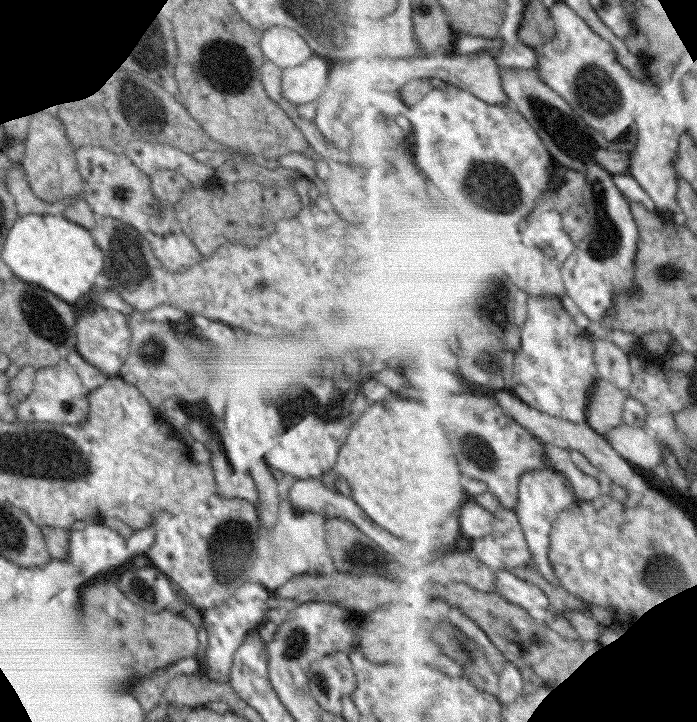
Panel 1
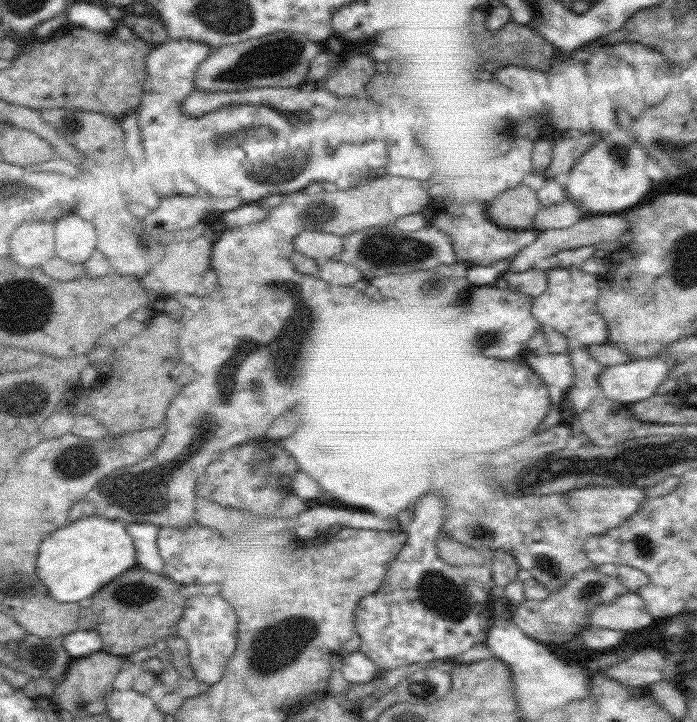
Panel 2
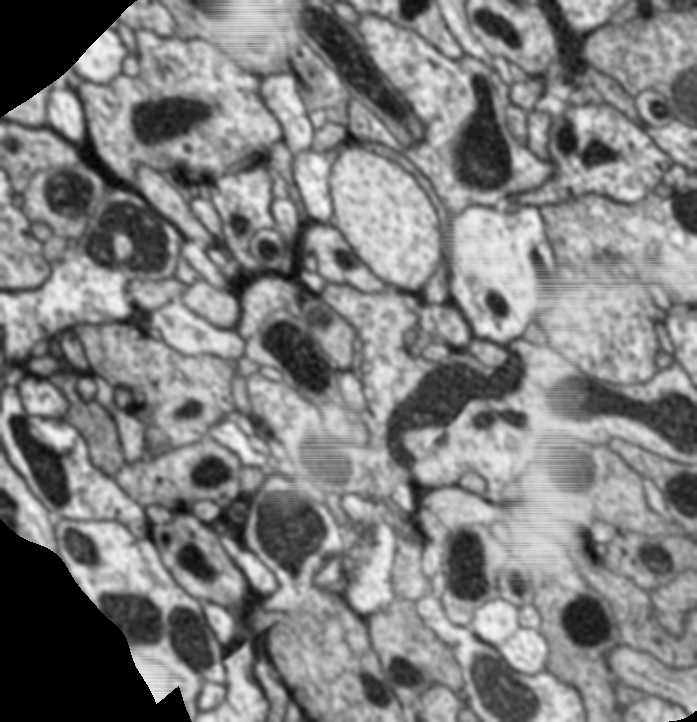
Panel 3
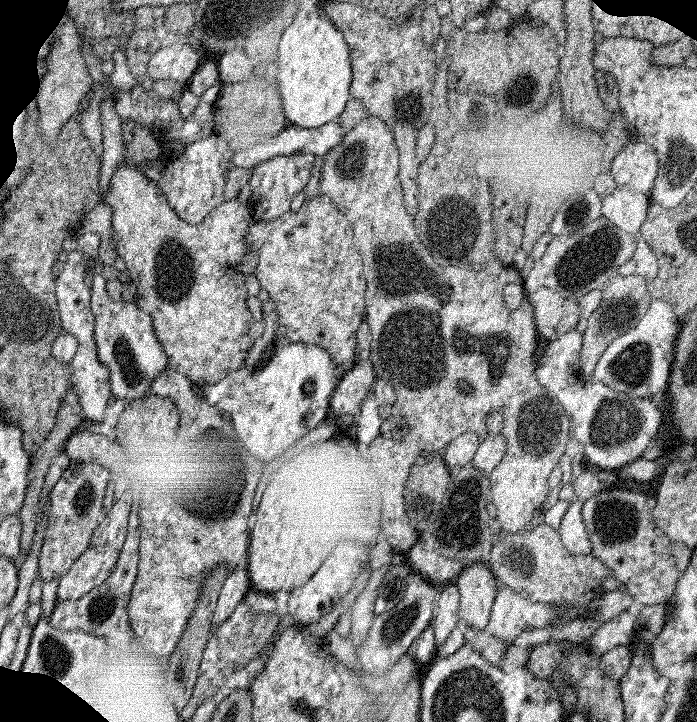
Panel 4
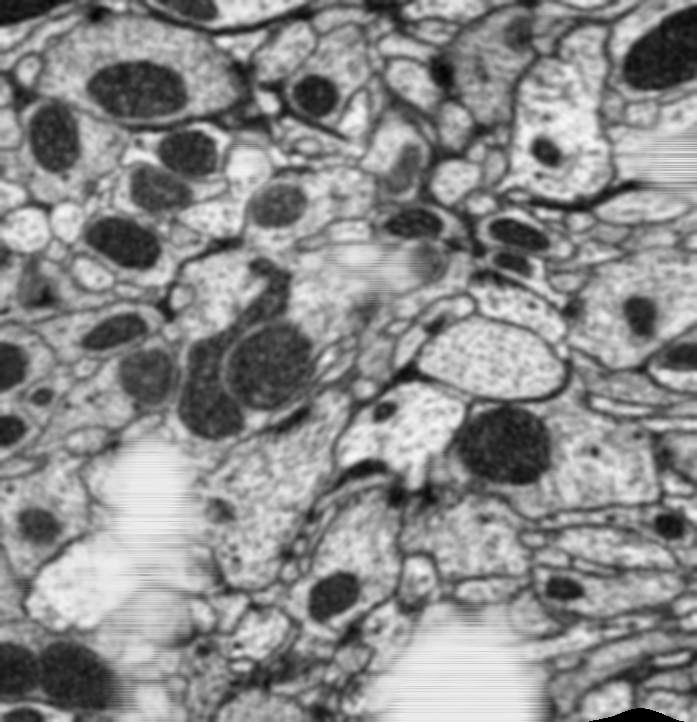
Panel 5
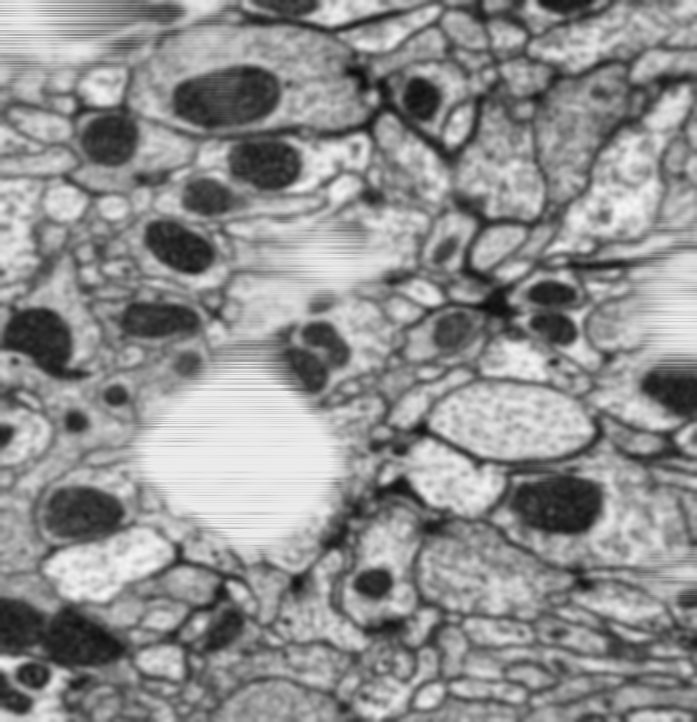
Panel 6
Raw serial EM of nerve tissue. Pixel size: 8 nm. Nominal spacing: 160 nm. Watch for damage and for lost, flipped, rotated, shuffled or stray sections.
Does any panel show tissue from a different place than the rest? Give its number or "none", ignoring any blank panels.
none

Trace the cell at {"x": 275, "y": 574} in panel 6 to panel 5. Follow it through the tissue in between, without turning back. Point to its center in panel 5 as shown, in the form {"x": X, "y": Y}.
{"x": 230, "y": 606}

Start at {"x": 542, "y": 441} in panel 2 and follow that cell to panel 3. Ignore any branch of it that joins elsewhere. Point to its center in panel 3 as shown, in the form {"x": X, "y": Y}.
{"x": 364, "y": 124}

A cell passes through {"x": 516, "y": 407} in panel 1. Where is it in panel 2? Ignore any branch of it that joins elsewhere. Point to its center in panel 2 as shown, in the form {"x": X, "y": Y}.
{"x": 604, "y": 228}

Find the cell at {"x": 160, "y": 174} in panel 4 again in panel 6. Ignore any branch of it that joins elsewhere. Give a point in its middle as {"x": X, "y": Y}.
{"x": 309, "y": 612}

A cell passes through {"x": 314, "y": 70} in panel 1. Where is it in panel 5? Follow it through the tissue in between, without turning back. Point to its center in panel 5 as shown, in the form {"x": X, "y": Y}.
{"x": 68, "y": 221}

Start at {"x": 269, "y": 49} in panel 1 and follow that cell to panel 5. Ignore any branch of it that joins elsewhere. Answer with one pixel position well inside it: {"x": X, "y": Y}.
{"x": 28, "y": 230}

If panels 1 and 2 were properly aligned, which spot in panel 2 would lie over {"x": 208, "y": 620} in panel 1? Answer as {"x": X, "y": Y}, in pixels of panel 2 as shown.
{"x": 483, "y": 646}

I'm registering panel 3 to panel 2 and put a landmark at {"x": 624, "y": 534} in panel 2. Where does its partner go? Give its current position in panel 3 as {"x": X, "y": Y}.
{"x": 417, "y": 26}

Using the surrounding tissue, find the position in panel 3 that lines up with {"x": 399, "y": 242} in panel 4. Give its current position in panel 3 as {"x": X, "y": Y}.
{"x": 586, "y": 413}

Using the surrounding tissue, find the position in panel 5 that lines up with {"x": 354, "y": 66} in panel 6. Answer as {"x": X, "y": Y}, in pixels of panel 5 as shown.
{"x": 251, "y": 69}

